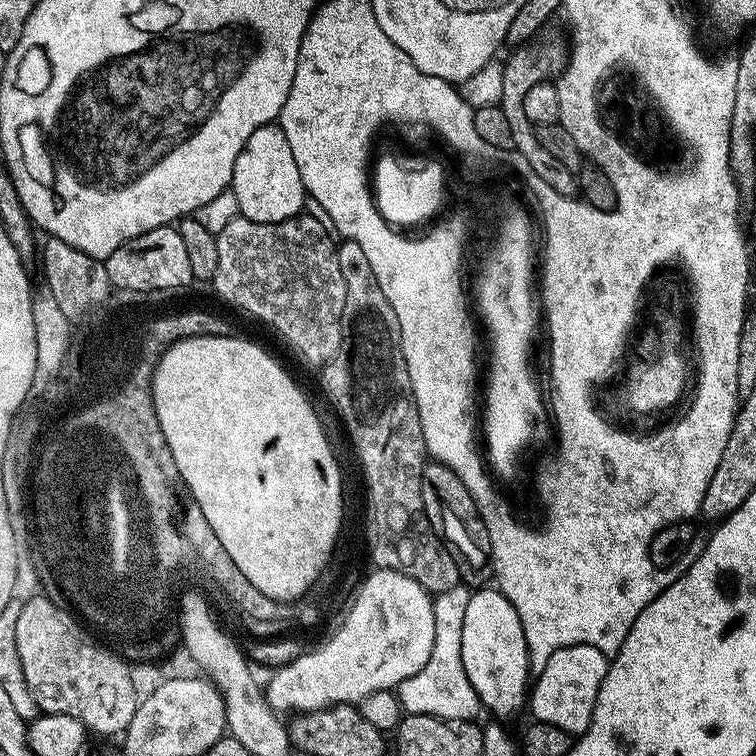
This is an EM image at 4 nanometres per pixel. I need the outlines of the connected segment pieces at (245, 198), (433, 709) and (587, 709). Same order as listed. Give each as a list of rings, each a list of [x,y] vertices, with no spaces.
[[[275,123],[263,124],[246,142],[238,162],[234,162],[234,174],[230,191],[238,198],[240,215],[259,224],[277,224],[305,211],[306,193],[298,162],[294,162],[294,150],[288,133]]]
[[[467,583],[455,584],[450,590],[439,593],[433,599],[434,606],[434,646],[426,666],[418,670],[410,678],[406,678],[398,685],[398,699],[401,709],[405,713],[414,716],[436,716],[439,720],[453,722],[472,722],[477,719],[476,715],[482,712],[482,705],[474,686],[470,686],[470,678],[466,678],[466,670],[462,666],[462,621],[466,615],[466,605],[474,599],[474,592]]]
[[[575,644],[574,646],[566,646],[554,650],[554,654],[550,654],[550,658],[543,661],[540,677],[535,677],[534,683],[530,688],[530,712],[532,712],[537,721],[541,724],[549,724],[550,726],[558,726],[562,730],[566,730],[569,734],[579,734],[585,732],[590,726],[592,715],[594,714],[594,706],[598,698],[598,690],[602,686],[602,680],[606,678],[610,660],[605,652],[598,650],[589,644]]]

